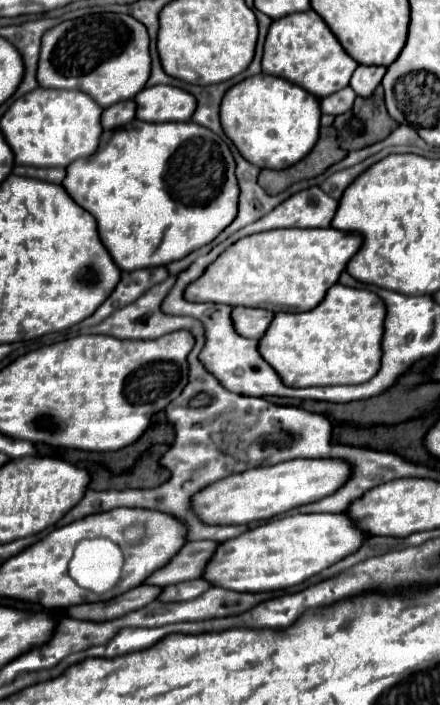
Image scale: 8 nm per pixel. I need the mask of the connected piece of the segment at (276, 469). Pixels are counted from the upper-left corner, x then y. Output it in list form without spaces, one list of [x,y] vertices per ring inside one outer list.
[[[295,459],[271,467],[255,467],[237,475],[229,475],[197,491],[191,499],[195,515],[209,525],[247,525],[271,519],[293,507],[319,501],[337,491],[349,477],[349,463],[341,459]]]

